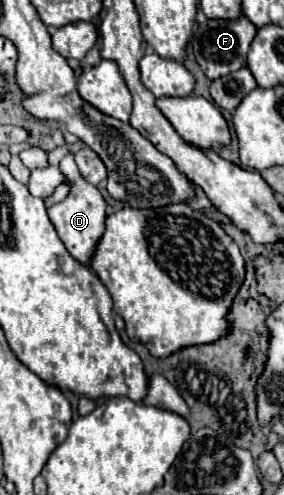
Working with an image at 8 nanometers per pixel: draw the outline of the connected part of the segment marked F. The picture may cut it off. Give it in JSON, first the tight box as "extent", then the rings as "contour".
{"extent":[191,16,257,80],"contour":[[[241,16],[237,20],[205,20],[197,26],[191,38],[193,54],[197,58],[197,64],[205,72],[209,80],[217,80],[229,72],[235,72],[239,68],[247,66],[247,54],[249,46],[257,34],[257,26],[249,22],[249,18]]]}

